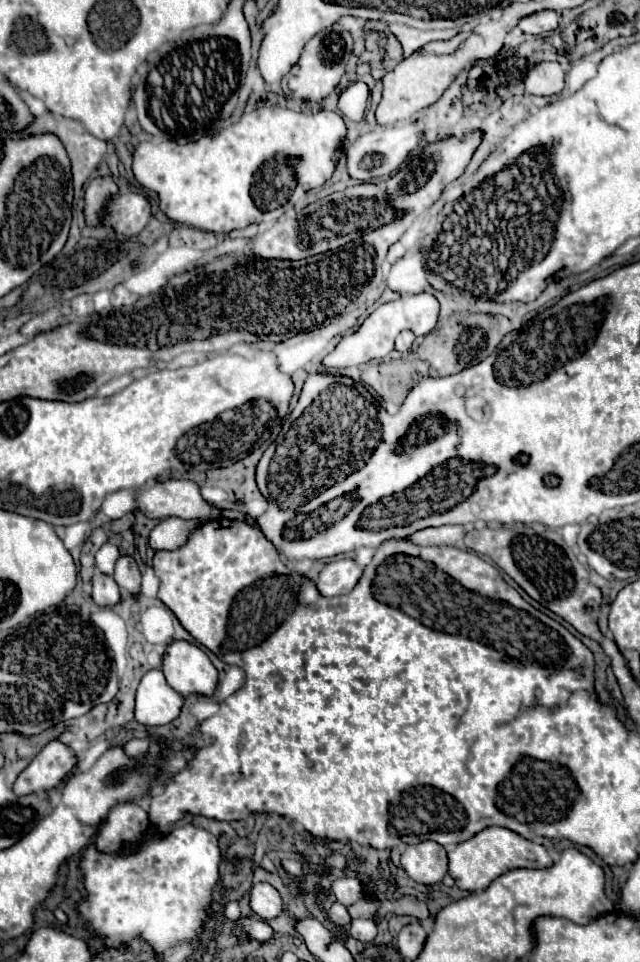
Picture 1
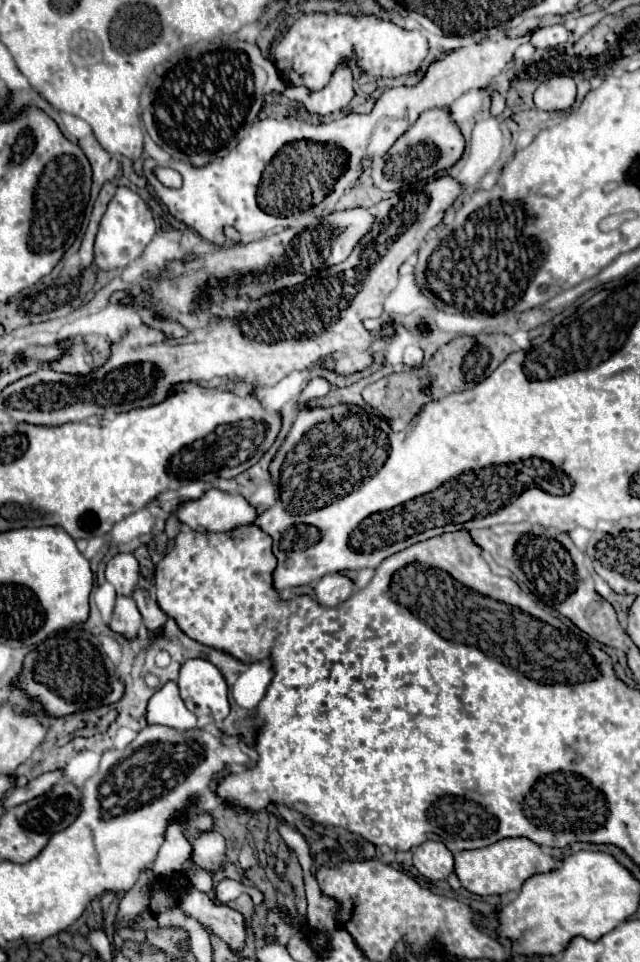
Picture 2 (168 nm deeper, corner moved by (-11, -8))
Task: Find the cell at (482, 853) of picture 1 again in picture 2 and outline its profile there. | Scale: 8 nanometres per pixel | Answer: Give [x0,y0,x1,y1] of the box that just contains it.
[454,837,556,895]

